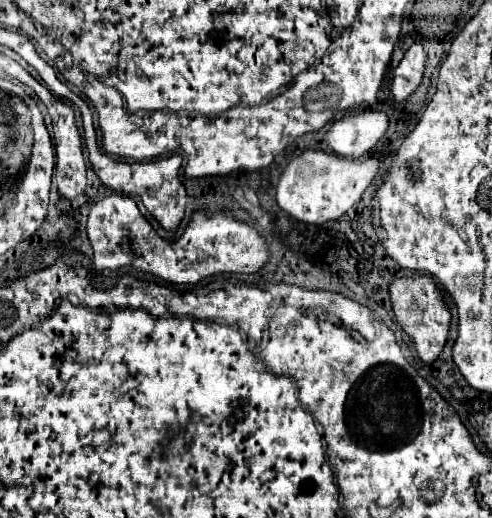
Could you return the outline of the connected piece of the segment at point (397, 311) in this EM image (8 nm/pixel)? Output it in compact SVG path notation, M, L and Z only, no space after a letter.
M420 276L420 278L398 278L398 280L394 280L390 284L390 302L392 302L394 316L400 322L402 330L414 340L414 346L416 346L420 360L426 362L426 364L432 364L444 348L450 318L452 318L450 310L444 304L444 300L442 300L436 284L432 282L432 278Z

